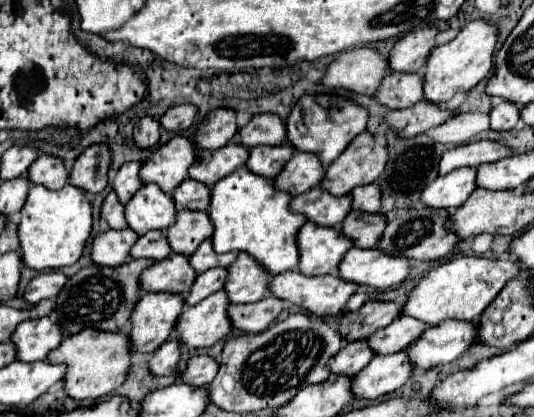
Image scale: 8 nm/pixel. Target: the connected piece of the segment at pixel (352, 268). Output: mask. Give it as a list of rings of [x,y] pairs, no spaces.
[[[351,247],[339,263],[339,277],[349,283],[387,289],[401,283],[409,273],[407,259],[381,255],[377,249]]]

